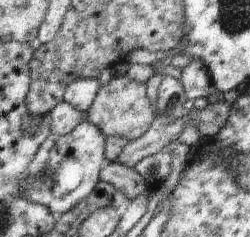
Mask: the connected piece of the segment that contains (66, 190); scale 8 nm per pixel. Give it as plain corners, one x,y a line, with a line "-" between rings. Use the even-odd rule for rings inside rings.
84,120
64,136
50,133
27,166
28,176
23,183
26,200
47,206
53,214
67,213
86,198
100,181
100,171
111,162
105,155
106,137
93,123

